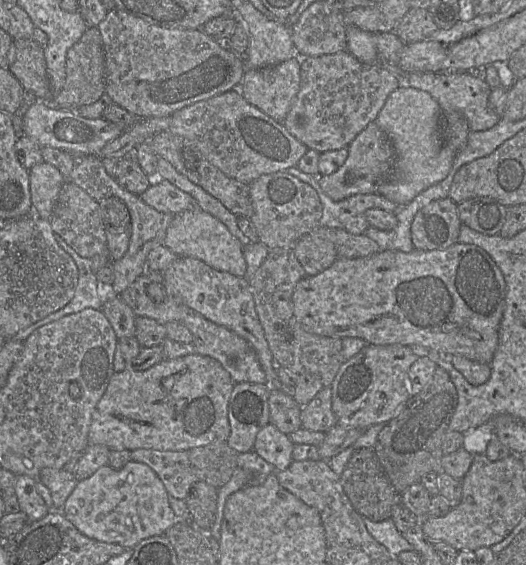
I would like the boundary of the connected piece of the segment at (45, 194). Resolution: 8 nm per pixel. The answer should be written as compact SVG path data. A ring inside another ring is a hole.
M43 161L29 170L29 181L32 212L49 219L66 179L55 166Z

